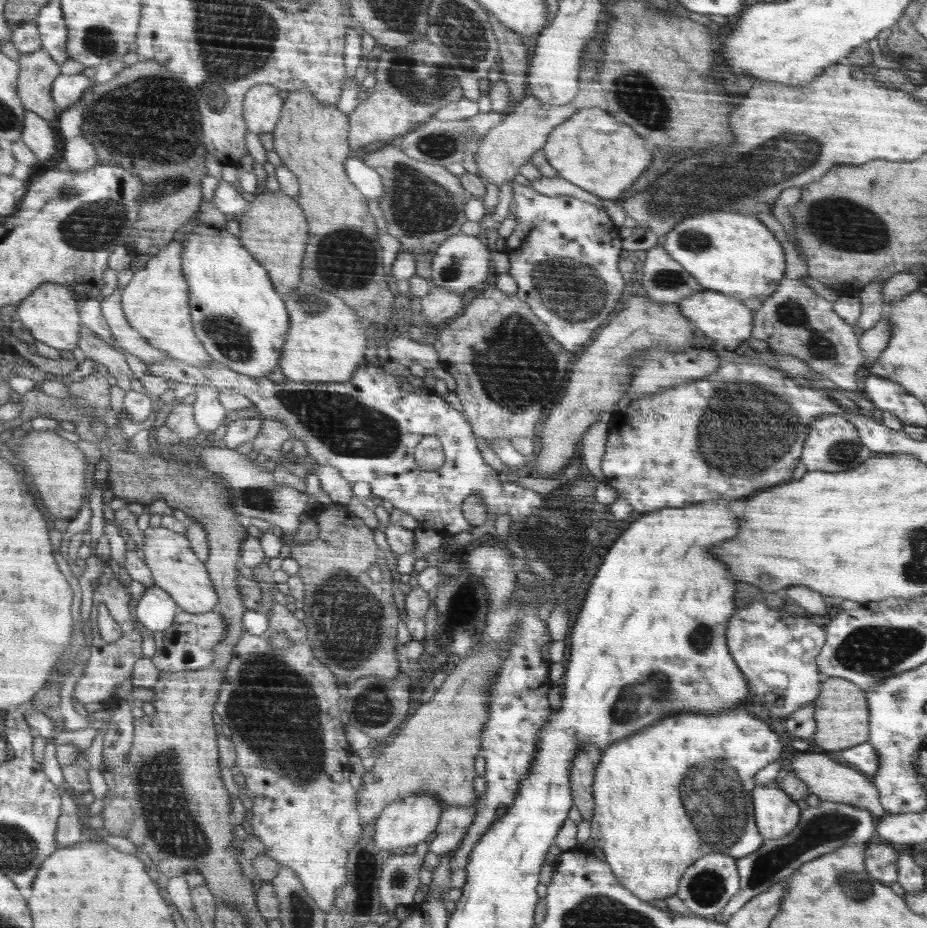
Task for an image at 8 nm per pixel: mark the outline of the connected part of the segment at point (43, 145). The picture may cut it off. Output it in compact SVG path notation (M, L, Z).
M27 110L27 113L23 140L38 155L40 162L46 162L58 152L58 136L56 136L58 126L32 110Z

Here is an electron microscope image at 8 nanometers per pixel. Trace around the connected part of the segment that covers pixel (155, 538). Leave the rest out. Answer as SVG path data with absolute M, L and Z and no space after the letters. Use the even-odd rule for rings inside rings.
M166 526L152 527L145 530L142 555L152 569L156 584L167 590L181 606L181 611L202 614L215 610L220 602L220 593L213 581L207 562L200 560L192 549L187 534L180 534Z

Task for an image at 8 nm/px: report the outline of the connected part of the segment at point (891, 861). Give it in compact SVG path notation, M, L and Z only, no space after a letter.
M868 843L864 868L871 878L891 886L898 879L898 858L900 852L892 846L892 843Z

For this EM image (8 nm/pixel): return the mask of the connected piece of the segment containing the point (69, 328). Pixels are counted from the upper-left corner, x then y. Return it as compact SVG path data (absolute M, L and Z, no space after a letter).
M49 282L15 308L17 318L32 331L36 340L60 350L81 348L82 314L80 300L66 286Z

